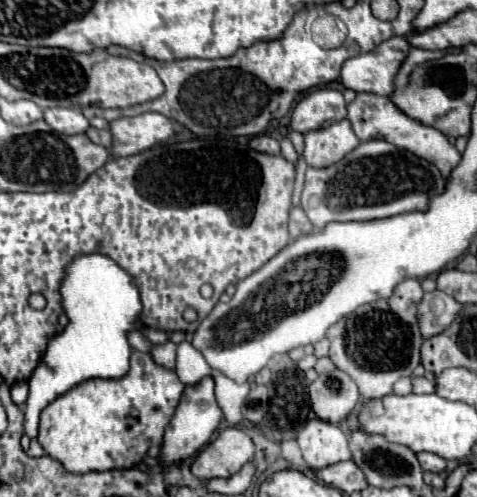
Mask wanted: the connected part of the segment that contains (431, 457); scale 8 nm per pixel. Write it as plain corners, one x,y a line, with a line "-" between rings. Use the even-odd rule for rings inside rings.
419,452
417,458
419,458
419,464
421,464
423,470
429,470
429,472
443,472
445,470
445,460
437,454

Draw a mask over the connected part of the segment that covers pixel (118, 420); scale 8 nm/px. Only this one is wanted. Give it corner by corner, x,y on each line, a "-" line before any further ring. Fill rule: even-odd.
133,350
131,366
133,366
133,370
129,370
129,374
119,380
95,378
95,380
81,382
79,386
61,394
57,400
53,400
41,412
37,440
43,446
45,454
49,454
57,462
61,462
65,470
83,474
83,472
91,472
91,470
131,468
133,464
143,460
143,456
147,454
147,450
151,446
161,446
163,430
169,424
169,420
173,418
185,386
179,382
175,370
159,366
151,358
151,354

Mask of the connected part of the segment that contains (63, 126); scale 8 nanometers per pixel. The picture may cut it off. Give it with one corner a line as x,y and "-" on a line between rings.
47,108
43,120
59,134
81,134
89,128
89,120
77,108

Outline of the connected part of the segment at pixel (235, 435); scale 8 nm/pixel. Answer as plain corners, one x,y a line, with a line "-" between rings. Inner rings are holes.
227,428
217,436
215,442
207,444
207,448
199,452
191,464
191,472
199,480
229,478
231,474
237,474
241,466
253,462
253,458
253,440
239,428

